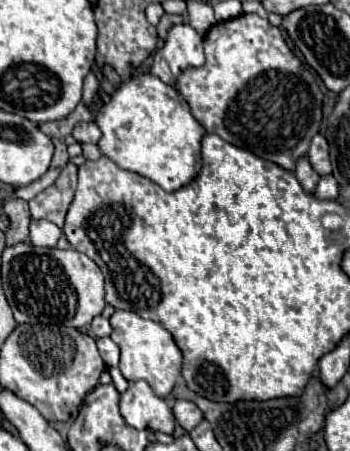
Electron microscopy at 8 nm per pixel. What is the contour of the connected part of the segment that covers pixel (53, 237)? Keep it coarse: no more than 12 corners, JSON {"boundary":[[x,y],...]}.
{"boundary":[[31,221],[31,243],[55,247],[63,229]]}

